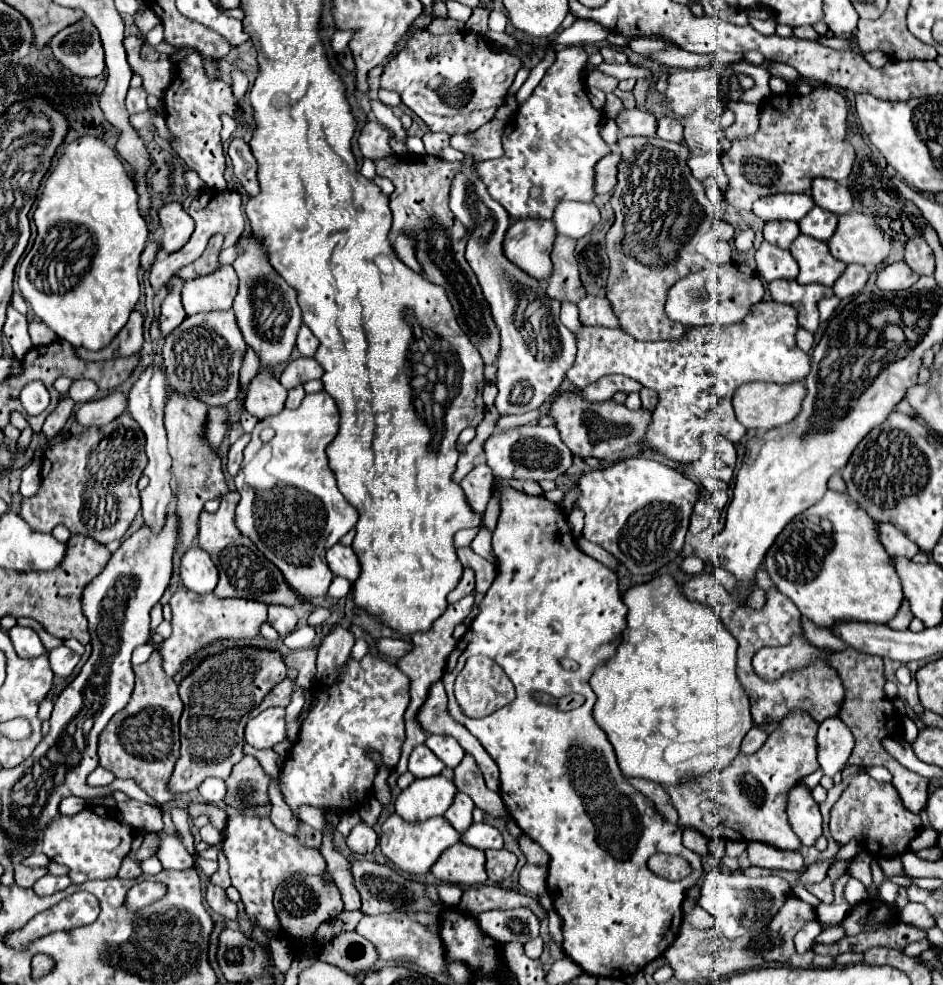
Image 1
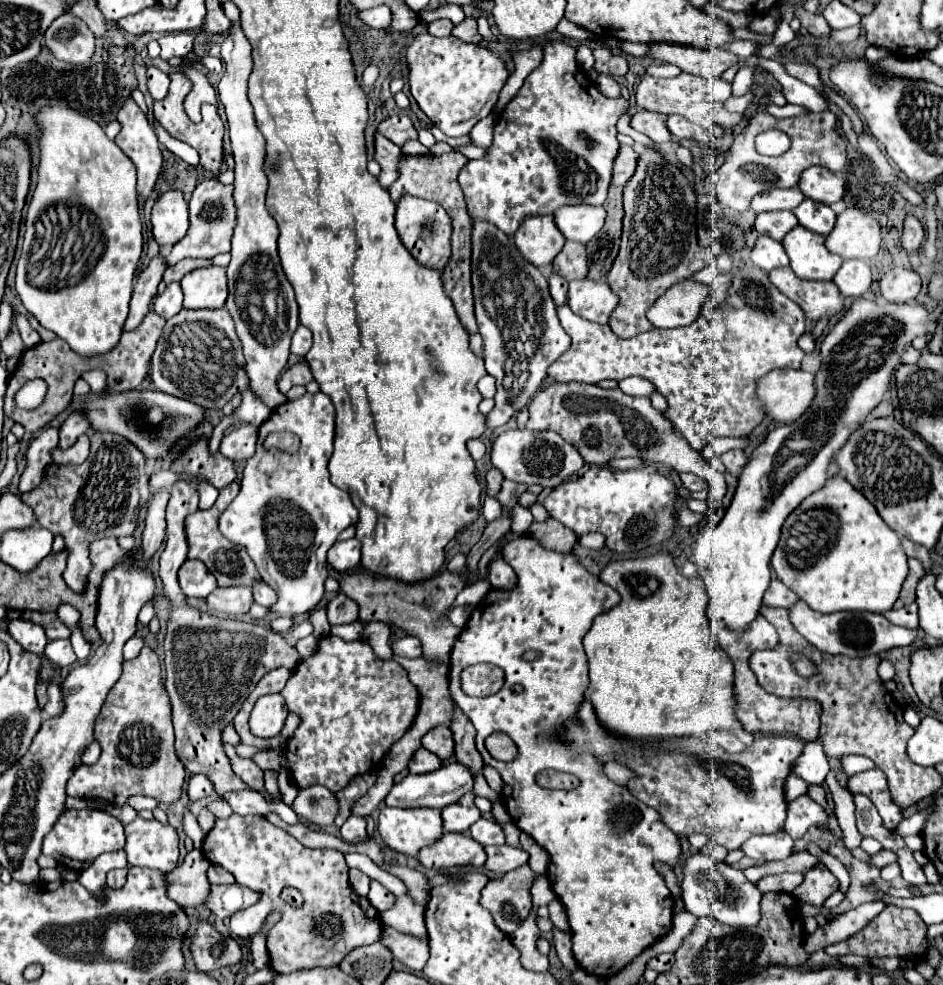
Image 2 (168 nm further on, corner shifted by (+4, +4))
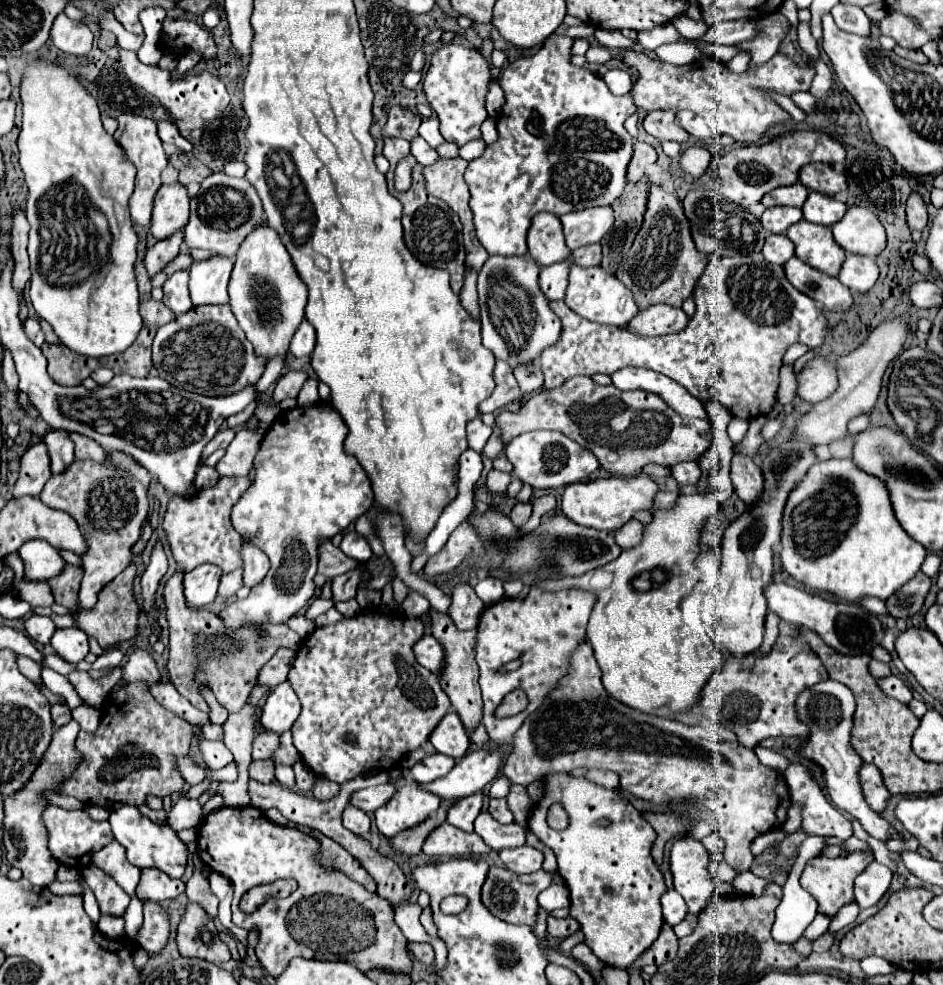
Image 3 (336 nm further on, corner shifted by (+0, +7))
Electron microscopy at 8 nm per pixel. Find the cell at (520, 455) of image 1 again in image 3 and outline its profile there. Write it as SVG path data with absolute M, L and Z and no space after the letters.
M537 430L517 436L505 446L503 452L513 464L513 476L517 476L519 480L523 480L533 488L561 488L589 478L601 466L599 460L587 448L579 446L565 434L547 432L547 430Z

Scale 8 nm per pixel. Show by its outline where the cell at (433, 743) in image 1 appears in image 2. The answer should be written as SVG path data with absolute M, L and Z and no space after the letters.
M439 725L439 727L431 729L429 733L425 733L423 747L429 749L431 753L439 755L443 761L451 759L453 757L453 735L451 735L449 727Z

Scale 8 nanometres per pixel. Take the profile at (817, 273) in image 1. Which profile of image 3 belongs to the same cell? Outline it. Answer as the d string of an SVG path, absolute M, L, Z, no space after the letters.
M799 220L787 230L787 236L795 244L795 254L803 258L803 262L825 274L839 274L841 264L845 262L845 250L833 240L829 226Z

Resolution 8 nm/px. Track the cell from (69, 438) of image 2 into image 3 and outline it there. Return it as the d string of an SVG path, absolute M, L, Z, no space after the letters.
M49 432L43 436L43 442L49 452L51 472L61 474L63 470L67 470L73 462L73 442L67 438L67 432Z

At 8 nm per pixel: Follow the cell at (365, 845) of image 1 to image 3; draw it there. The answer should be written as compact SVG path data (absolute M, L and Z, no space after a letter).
M347 806L343 812L343 826L347 830L351 830L353 834L367 834L369 826L371 826L371 818L367 814L363 814L363 810L355 810L353 806Z

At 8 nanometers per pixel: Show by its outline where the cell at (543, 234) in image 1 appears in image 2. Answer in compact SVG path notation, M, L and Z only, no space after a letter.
M539 215L521 223L515 233L515 245L529 263L545 267L563 249L565 237L557 229L553 215Z

